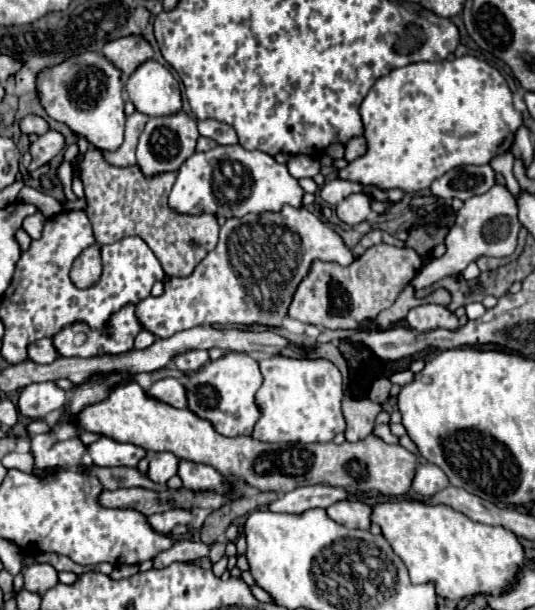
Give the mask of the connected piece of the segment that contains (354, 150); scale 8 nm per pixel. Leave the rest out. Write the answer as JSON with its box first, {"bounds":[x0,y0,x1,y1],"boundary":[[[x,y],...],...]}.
{"bounds":[345,137,367,161],"boundary":[[[355,137],[355,139],[351,139],[351,141],[345,145],[345,159],[347,159],[347,161],[353,161],[353,159],[361,157],[365,151],[367,151],[365,137]]]}

